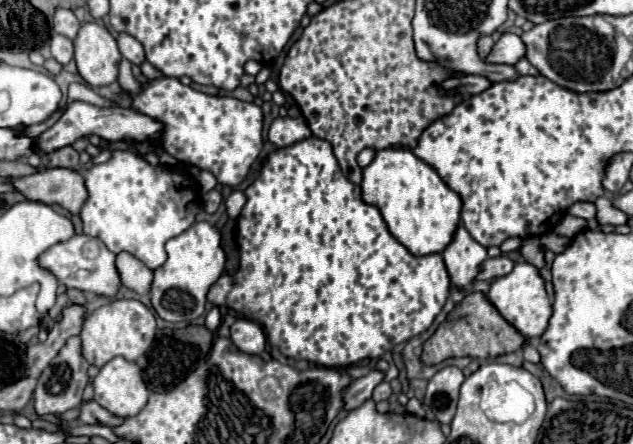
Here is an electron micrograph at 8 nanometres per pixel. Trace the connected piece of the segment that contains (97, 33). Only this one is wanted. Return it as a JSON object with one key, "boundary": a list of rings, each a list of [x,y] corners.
{"boundary":[[[100,21],[82,23],[74,39],[74,61],[80,77],[90,85],[110,85],[118,77],[120,51],[116,39]]]}

